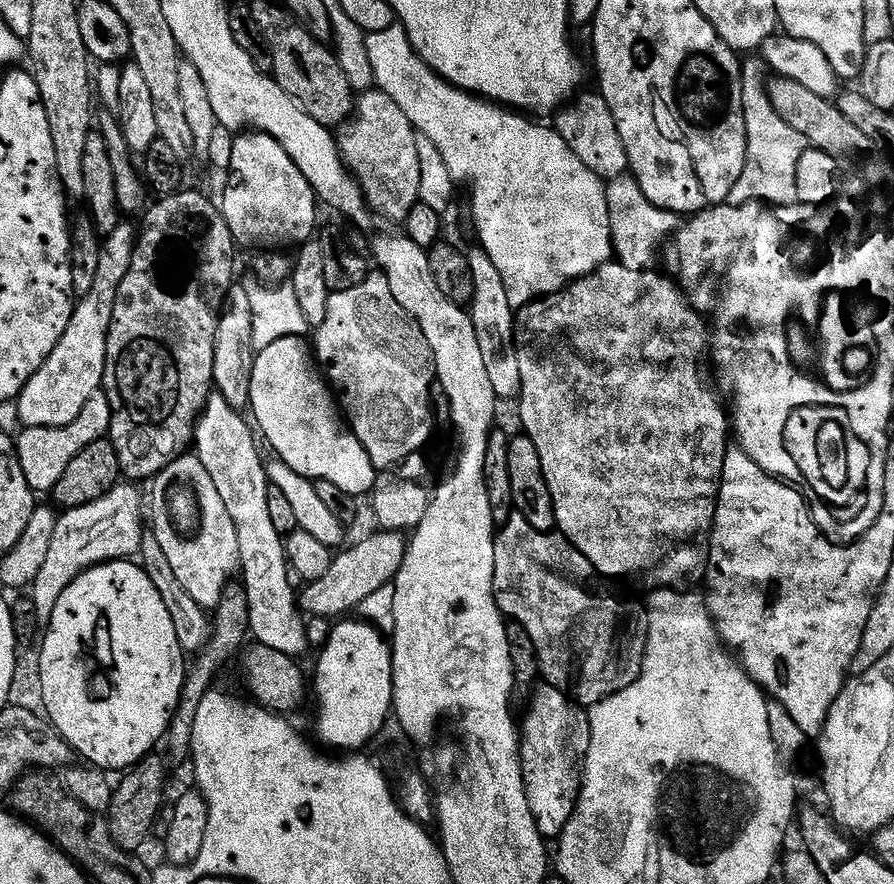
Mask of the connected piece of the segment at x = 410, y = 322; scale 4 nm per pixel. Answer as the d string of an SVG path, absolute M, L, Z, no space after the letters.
M369 271L358 286L329 292L326 318L315 325L314 332L314 359L327 383L339 393L346 423L370 454L372 465L378 470L391 468L410 453L420 452L432 425L428 391L436 367L430 342L411 314L398 306L383 272Z

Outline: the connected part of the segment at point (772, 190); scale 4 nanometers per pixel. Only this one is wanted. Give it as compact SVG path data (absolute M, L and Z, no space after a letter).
M759 59L744 60L741 71L742 114L746 126L746 154L742 162L742 174L730 186L727 203L741 204L758 200L768 206L777 204L797 203L797 173L798 158L806 147L806 141L794 126L784 122L778 110L770 106L770 98L766 91L765 81L756 77L756 71L761 71Z

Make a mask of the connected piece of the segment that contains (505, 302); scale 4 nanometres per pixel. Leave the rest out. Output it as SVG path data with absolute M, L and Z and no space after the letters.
M479 246L467 249L470 278L472 279L472 299L466 311L474 326L474 338L478 342L478 351L482 353L490 386L498 398L515 397L520 390L518 382L518 354L516 353L516 322L514 309L510 306L510 298L506 298L506 286L502 286L502 278L494 267L494 262Z

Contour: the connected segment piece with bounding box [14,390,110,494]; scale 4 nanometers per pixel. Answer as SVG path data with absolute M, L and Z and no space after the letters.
M97 390L94 394L90 394L90 398L86 398L85 404L82 406L82 410L78 410L78 414L74 418L70 418L70 422L66 422L62 426L24 426L19 430L20 433L15 433L14 443L16 445L16 457L18 458L18 466L22 466L22 474L26 474L26 482L31 486L33 493L44 494L51 493L54 482L58 482L58 478L62 478L62 470L66 470L67 464L70 462L70 458L74 458L74 454L78 454L78 450L82 450L82 446L86 446L86 442L91 440L101 439L107 433L108 423L110 422L110 402L106 402L106 394L102 390Z

